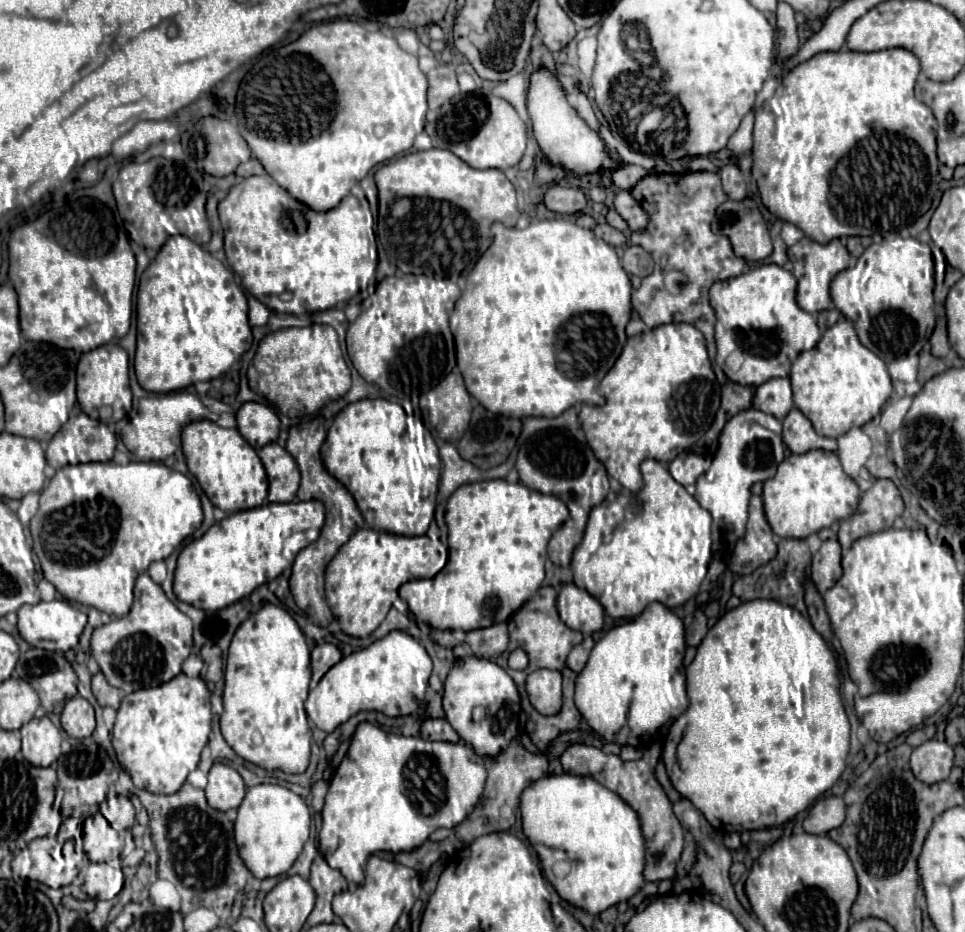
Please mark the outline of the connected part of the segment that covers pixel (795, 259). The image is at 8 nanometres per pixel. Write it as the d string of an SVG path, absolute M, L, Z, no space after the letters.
M804 236L802 240L798 240L794 246L788 248L788 258L794 266L792 274L798 280L798 290L796 290L796 300L798 306L810 314L822 312L830 306L830 280L844 268L848 268L850 264L850 254L846 250L846 246L842 244L842 240L832 240L828 244L818 244L814 240L810 240L808 236Z

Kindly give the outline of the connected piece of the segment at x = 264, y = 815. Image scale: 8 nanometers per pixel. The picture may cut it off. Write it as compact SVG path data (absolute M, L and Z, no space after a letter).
M258 784L248 788L234 822L234 838L240 858L248 864L248 870L264 880L280 876L292 868L300 856L310 834L310 810L306 802L292 790L278 784Z

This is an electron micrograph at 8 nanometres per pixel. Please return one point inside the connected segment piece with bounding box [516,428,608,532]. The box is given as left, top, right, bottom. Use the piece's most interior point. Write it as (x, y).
(553, 462)

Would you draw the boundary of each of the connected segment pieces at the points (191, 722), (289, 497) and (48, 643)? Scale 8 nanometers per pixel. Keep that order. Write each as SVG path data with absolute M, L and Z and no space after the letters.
M180 674L156 688L124 696L112 730L112 745L134 786L154 794L176 794L188 774L198 768L200 752L208 744L210 722L210 692L204 680Z
M272 442L260 450L260 460L268 474L268 502L292 502L300 484L294 458L280 444Z
M52 600L38 604L24 604L18 610L18 632L34 648L48 652L68 652L78 644L78 638L86 626L86 614L72 606L68 600Z

